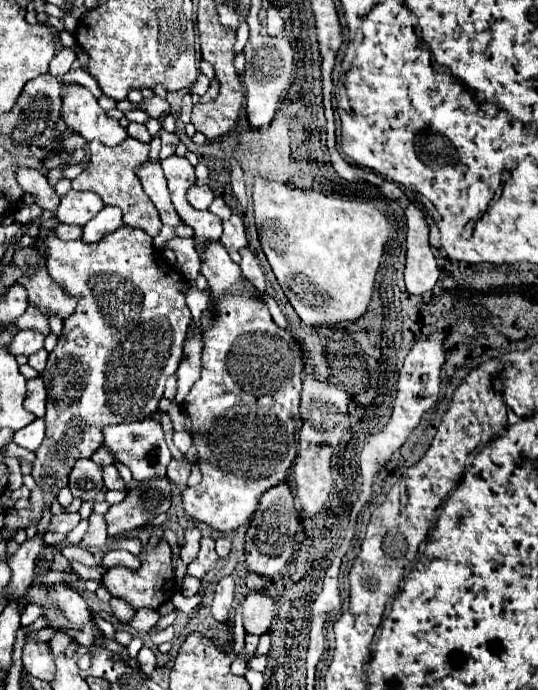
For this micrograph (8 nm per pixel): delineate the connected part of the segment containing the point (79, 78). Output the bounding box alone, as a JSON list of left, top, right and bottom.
[60,69,102,99]

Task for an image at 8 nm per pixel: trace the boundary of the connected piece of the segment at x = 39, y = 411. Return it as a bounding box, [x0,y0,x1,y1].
[24,377,46,417]

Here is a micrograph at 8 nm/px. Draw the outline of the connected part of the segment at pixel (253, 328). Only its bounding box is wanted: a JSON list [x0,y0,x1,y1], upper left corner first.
[182,243,304,533]

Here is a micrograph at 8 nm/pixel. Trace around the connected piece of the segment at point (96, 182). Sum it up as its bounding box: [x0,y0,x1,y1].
[72,137,162,237]

